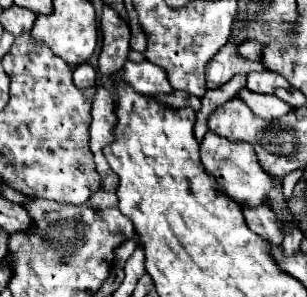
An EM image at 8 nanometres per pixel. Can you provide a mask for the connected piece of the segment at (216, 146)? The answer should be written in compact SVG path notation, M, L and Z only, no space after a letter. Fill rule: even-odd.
M208 131L204 141L200 143L200 157L202 157L202 165L204 165L206 173L216 177L218 189L224 191L232 201L240 203L242 207L250 207L250 209L256 209L260 205L270 207L270 203L266 201L270 189L282 189L284 177L266 173L258 161L254 147L246 141L228 141L228 139L222 139L216 133Z

